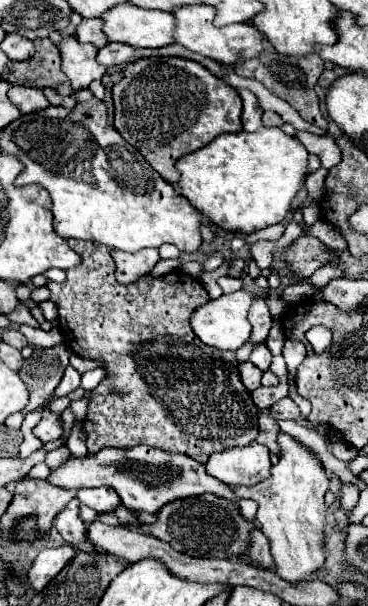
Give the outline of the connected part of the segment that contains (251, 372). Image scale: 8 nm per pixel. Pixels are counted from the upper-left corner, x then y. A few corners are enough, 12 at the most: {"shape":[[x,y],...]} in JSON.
{"shape":[[253,362],[239,364],[241,380],[249,390],[261,386],[263,372]]}

